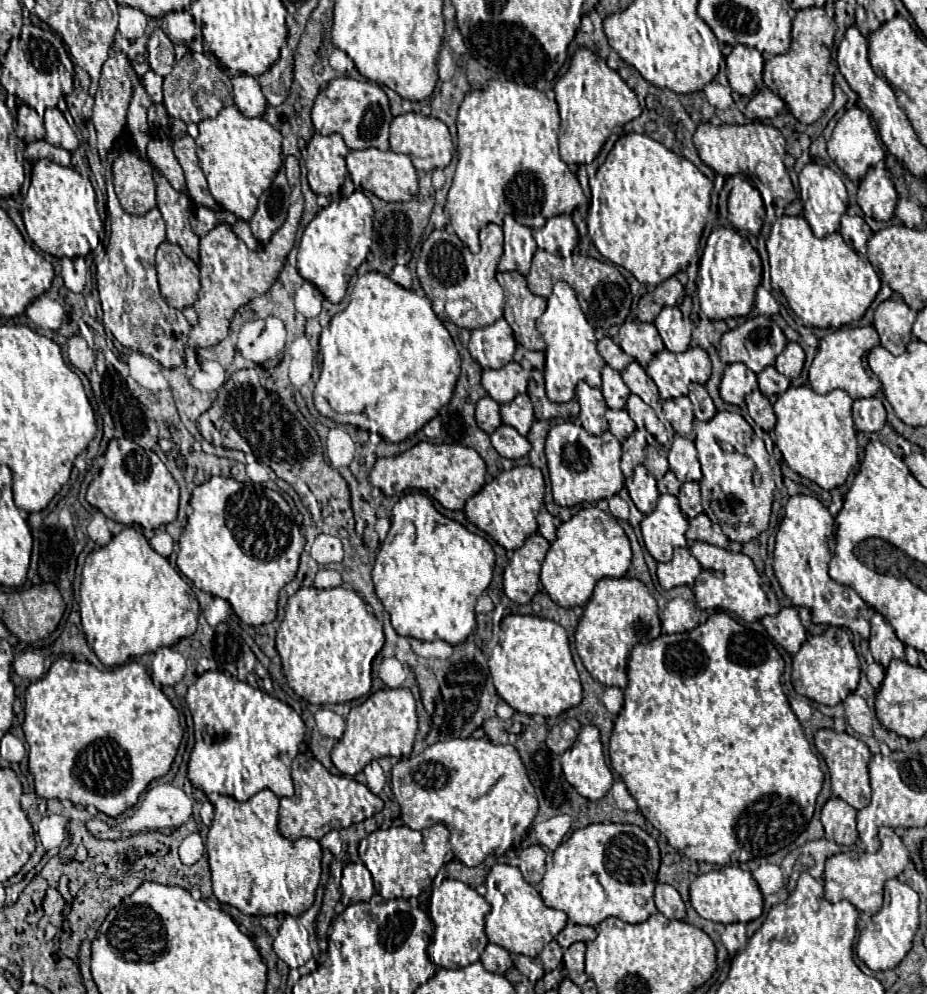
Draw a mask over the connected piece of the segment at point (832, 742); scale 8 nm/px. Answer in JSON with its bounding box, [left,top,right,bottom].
[814,729,872,809]

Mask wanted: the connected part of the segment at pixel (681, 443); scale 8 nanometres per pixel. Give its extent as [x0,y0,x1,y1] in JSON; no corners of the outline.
[668,435,702,483]

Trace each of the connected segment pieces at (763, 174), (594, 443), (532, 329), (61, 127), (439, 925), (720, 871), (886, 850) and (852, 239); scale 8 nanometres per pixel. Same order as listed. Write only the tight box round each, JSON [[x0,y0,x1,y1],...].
[[694,121,796,215],[546,423,624,507],[496,271,546,351],[44,107,78,151],[428,879,488,969],[690,865,764,925],[824,827,908,915],[840,215,872,251]]

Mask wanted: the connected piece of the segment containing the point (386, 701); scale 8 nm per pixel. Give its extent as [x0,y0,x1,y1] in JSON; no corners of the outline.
[332,689,416,777]

